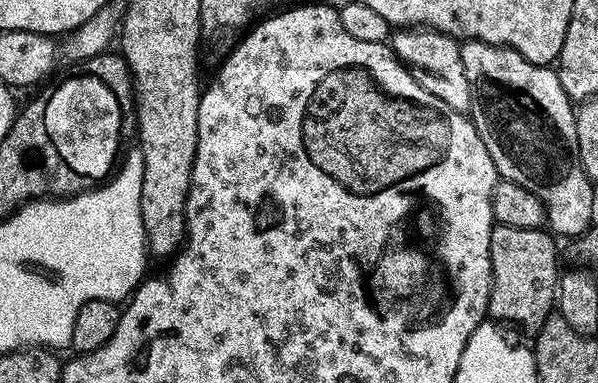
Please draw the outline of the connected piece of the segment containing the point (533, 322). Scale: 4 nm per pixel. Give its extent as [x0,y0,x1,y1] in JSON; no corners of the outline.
[487,228,561,329]

